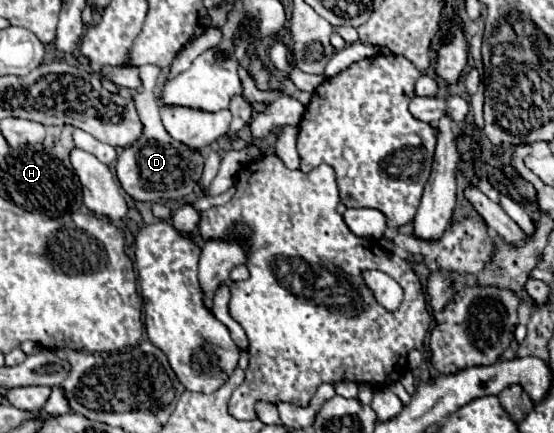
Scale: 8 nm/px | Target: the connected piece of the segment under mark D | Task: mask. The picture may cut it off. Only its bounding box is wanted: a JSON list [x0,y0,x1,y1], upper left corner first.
[117,89,203,201]

